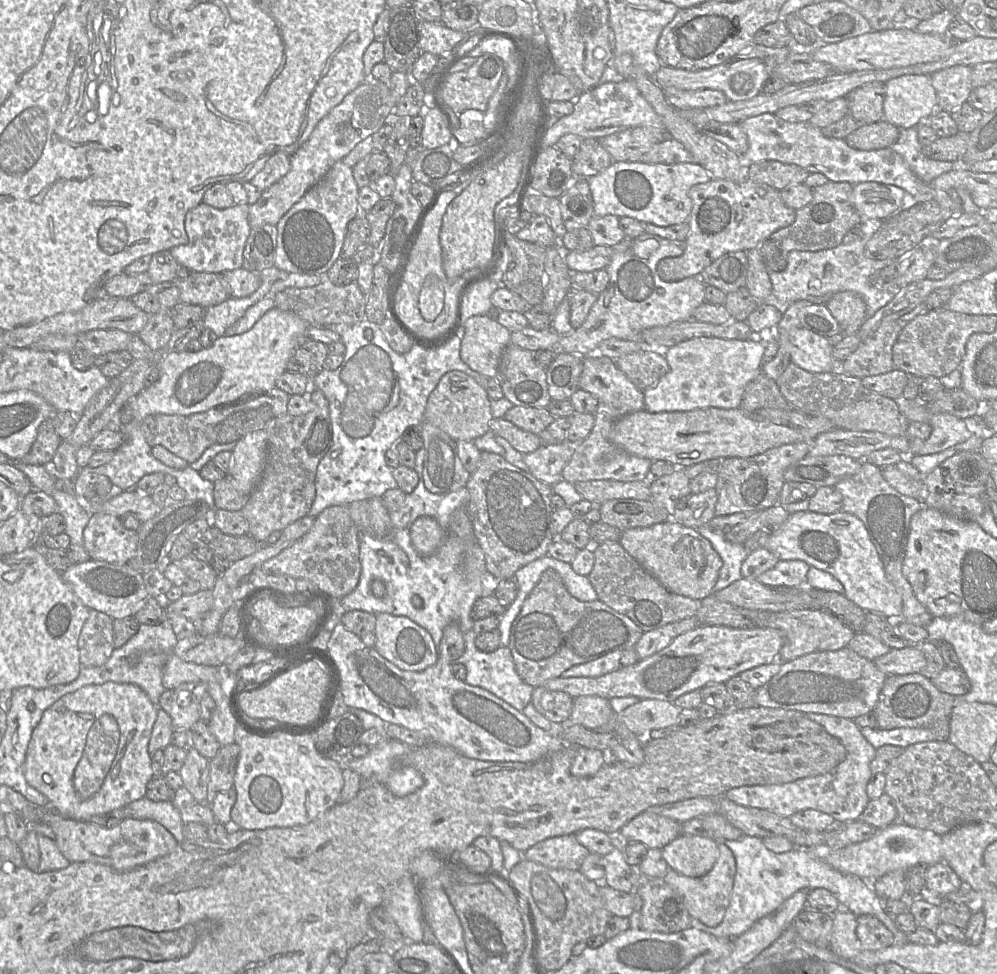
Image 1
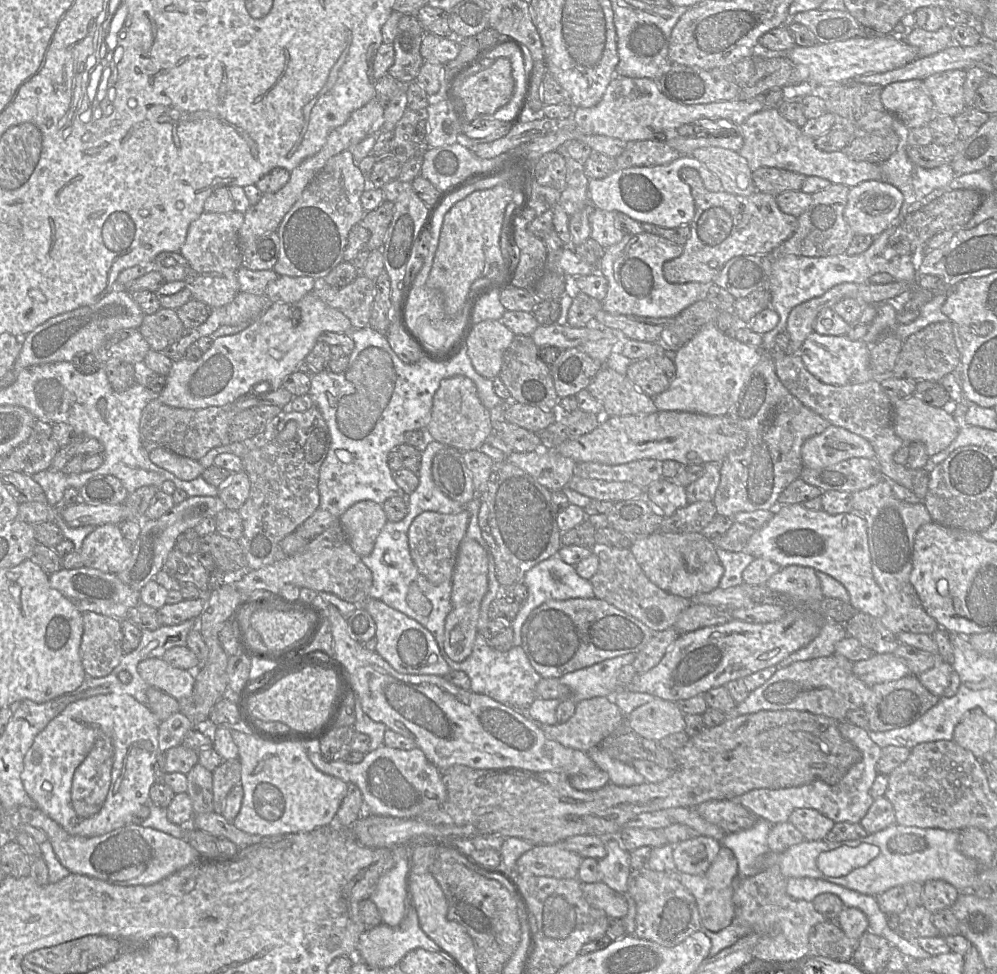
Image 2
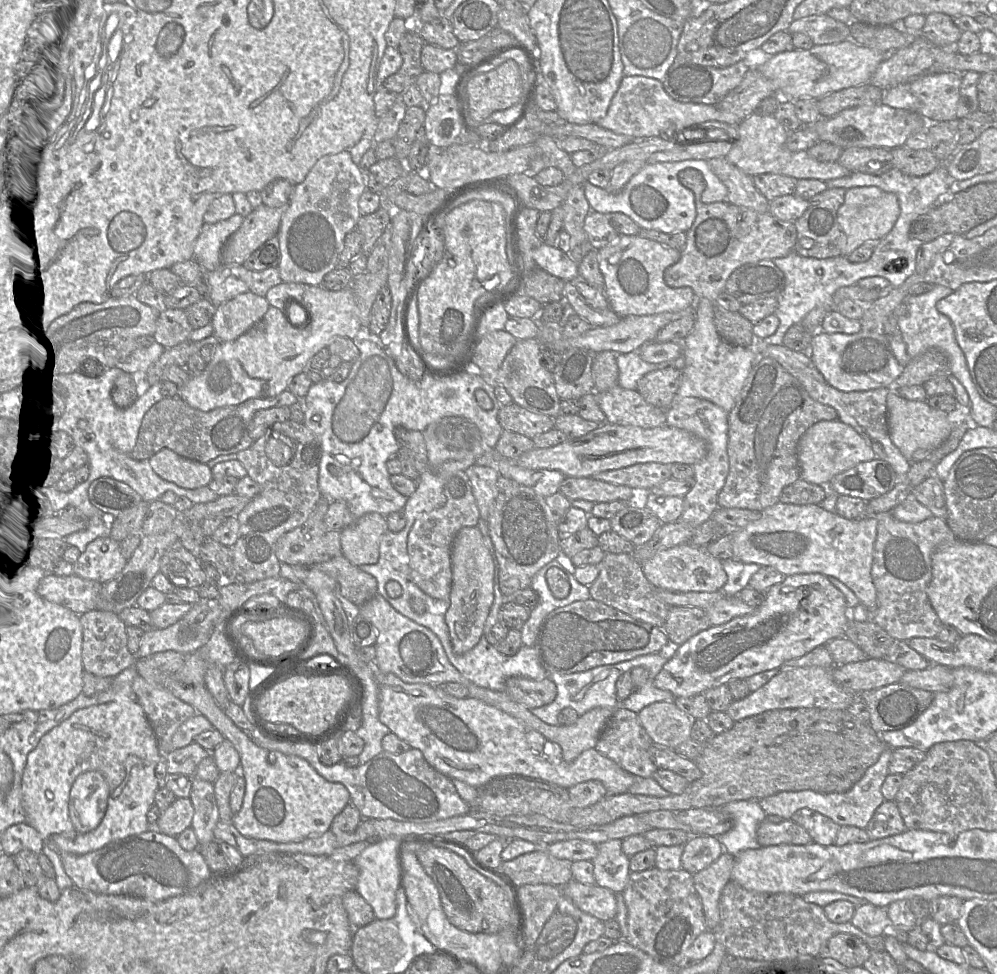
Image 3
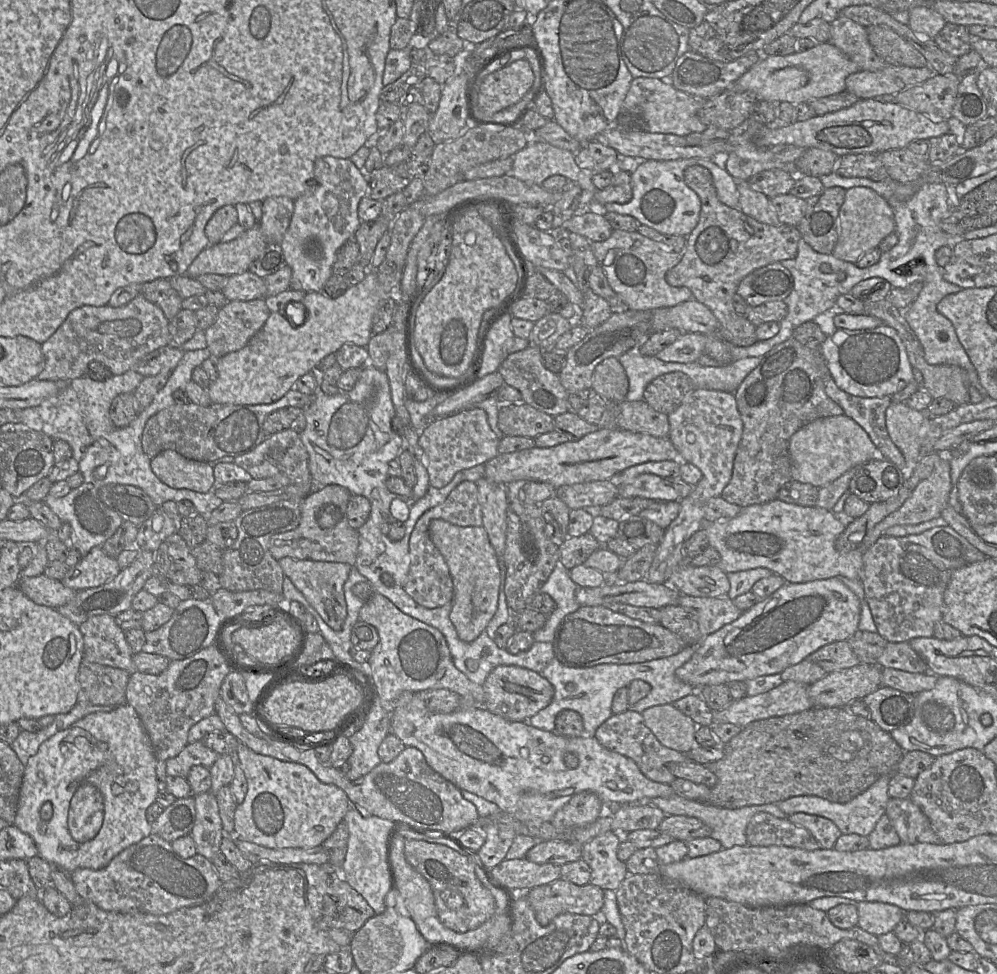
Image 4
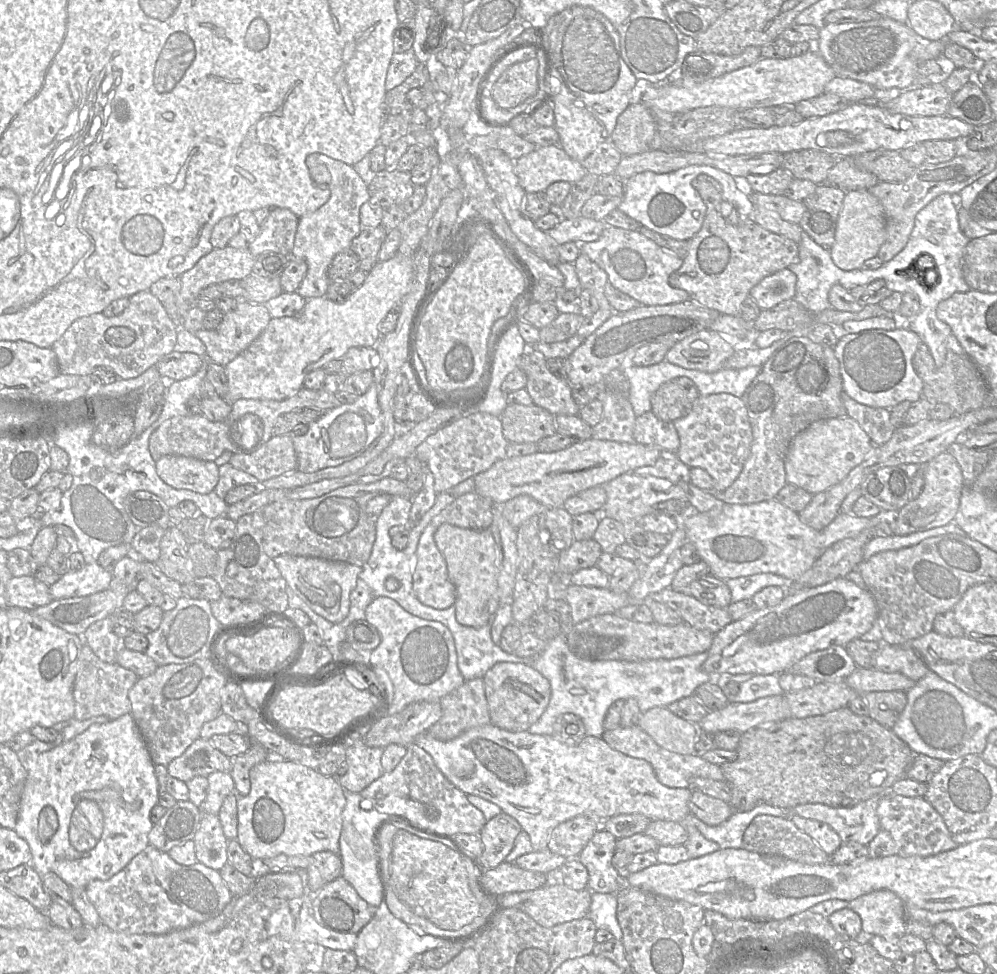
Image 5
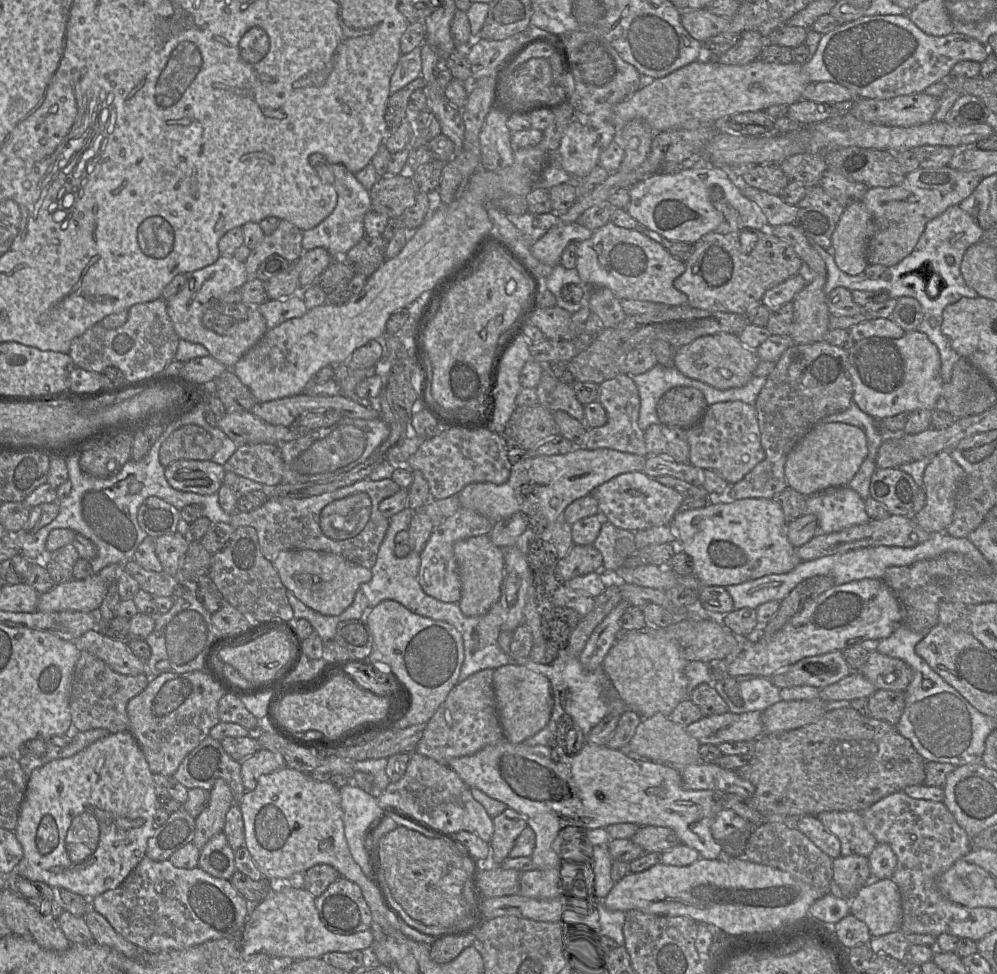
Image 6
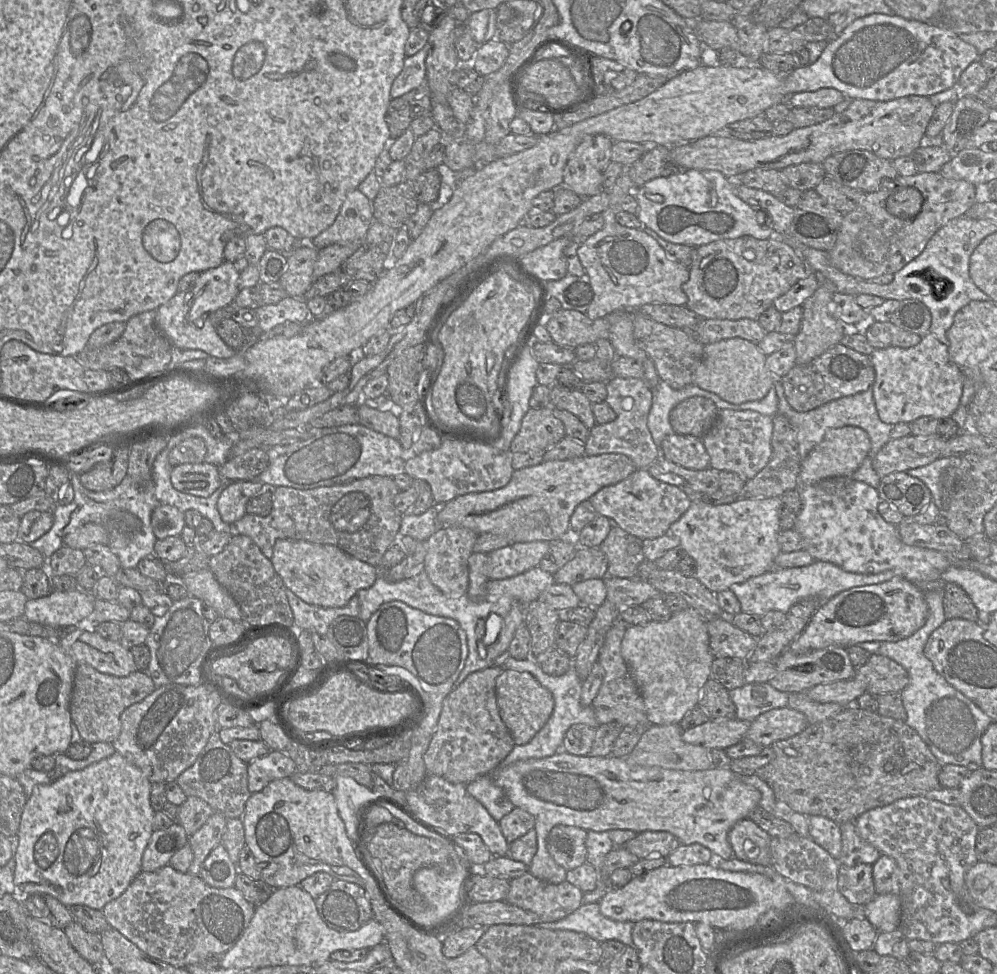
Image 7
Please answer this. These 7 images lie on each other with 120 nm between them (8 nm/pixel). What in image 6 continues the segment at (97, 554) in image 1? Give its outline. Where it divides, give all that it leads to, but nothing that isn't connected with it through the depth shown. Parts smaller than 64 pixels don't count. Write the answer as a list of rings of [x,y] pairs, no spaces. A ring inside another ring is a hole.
[[[98,574],[56,584],[50,591],[40,594],[37,610],[41,612],[81,611],[99,609],[107,593],[107,586]]]

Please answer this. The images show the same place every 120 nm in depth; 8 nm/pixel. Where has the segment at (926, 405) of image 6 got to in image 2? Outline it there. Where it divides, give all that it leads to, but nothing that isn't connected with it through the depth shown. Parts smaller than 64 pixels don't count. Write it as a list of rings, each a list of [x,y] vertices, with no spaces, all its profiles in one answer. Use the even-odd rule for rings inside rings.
[[[813,331],[802,344],[799,355],[806,369],[821,382],[843,386],[875,380],[870,368],[871,345],[863,340],[851,340],[847,335],[822,335]]]

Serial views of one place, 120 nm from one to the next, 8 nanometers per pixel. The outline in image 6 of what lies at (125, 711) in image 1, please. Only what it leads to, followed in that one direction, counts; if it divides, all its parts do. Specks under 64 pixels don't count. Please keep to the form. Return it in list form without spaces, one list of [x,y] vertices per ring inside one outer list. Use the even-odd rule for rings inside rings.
[[[129,730],[111,733],[69,758],[60,758],[36,768],[28,777],[15,835],[23,847],[23,857],[11,873],[32,881],[44,882],[52,888],[65,888],[91,900],[103,892],[117,888],[146,856],[148,839],[154,834],[153,817],[157,809],[157,795],[152,772],[137,741]]]

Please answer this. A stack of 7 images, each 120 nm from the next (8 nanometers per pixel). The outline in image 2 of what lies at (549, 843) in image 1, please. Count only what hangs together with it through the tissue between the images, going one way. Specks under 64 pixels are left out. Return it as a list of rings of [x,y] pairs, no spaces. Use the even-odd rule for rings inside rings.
[[[558,843],[535,845],[518,858],[515,874],[574,879],[582,859]]]

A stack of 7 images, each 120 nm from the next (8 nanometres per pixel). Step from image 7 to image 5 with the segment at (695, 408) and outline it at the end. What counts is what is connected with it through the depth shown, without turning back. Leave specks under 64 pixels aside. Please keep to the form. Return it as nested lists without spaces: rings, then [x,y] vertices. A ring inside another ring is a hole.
[[[687,377],[664,382],[651,396],[651,411],[666,422],[686,416],[700,397],[695,383]]]

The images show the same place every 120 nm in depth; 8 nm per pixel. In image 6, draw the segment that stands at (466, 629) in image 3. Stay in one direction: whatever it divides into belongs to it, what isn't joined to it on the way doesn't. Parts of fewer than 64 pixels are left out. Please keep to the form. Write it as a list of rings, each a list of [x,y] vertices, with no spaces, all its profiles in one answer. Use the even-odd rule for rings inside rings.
[[[480,535],[456,542],[454,554],[461,580],[459,608],[466,617],[484,615],[500,597],[503,578],[502,549],[495,546],[488,535]]]

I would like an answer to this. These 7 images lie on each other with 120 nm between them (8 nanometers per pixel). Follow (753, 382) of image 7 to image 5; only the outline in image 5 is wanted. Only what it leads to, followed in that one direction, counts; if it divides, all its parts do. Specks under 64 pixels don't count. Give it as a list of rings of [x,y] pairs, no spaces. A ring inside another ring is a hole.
[[[703,330],[673,344],[665,361],[685,369],[712,373],[725,368],[725,362],[734,351],[735,344],[729,338]]]

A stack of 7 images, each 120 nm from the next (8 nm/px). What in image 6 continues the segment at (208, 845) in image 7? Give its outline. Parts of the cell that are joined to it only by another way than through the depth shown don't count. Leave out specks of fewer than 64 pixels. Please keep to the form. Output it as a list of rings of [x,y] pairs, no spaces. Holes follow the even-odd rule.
[[[218,778],[210,790],[208,806],[198,815],[195,823],[194,845],[201,850],[205,844],[224,829],[225,818],[234,799],[227,782]]]

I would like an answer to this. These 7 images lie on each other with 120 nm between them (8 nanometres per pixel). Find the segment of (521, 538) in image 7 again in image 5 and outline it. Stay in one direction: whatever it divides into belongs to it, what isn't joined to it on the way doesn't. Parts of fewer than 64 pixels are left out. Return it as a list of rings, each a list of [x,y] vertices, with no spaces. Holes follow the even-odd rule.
[[[591,437],[554,452],[537,451],[529,455],[500,459],[488,470],[473,477],[475,492],[498,505],[520,494],[527,494],[544,507],[562,507],[567,498],[588,488],[605,485],[636,468],[653,465],[663,454],[658,447],[651,445]]]

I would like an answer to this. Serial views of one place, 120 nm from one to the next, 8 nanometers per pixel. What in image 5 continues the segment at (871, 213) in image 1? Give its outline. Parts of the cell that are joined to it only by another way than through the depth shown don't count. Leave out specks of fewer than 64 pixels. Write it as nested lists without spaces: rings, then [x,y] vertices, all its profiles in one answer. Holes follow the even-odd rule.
[[[870,190],[846,192],[837,221],[835,242],[830,255],[840,269],[851,271],[861,269],[863,263],[877,256],[886,240],[886,217],[884,208]]]

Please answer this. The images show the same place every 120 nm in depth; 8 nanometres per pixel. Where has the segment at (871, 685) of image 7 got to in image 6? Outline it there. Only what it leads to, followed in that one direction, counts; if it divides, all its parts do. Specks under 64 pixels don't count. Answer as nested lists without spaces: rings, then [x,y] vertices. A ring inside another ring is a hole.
[[[876,650],[870,652],[867,661],[858,672],[877,690],[904,692],[913,679],[913,671],[907,663]]]

